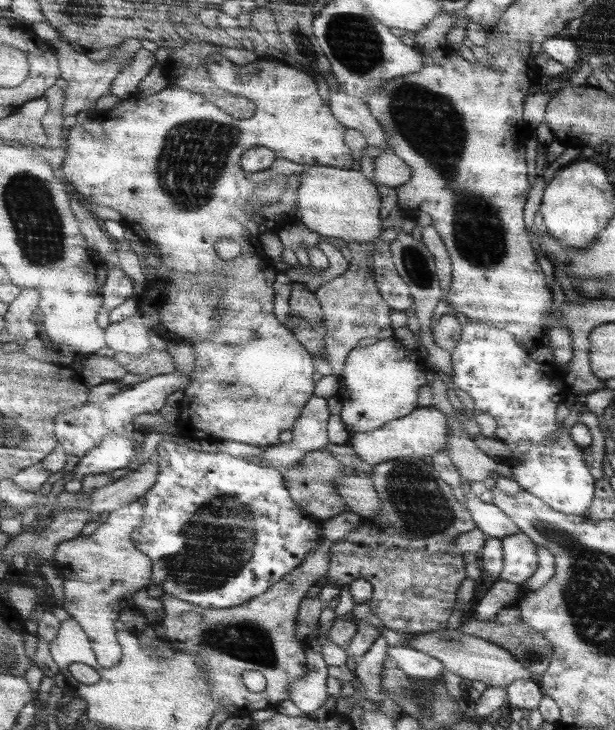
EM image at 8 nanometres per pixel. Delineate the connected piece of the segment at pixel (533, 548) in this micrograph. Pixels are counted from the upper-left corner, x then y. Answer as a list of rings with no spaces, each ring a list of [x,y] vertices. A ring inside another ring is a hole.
[[[523,532],[503,540],[505,544],[505,570],[503,582],[523,586],[533,578],[541,566],[541,548]]]

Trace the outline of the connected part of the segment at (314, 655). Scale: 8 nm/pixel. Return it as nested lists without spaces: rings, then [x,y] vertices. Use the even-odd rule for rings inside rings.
[[[313,640],[307,644],[309,648],[309,674],[305,680],[299,680],[291,692],[291,702],[305,714],[315,714],[325,706],[325,702],[331,698],[327,694],[327,678],[329,678],[329,664],[323,658],[323,646]]]

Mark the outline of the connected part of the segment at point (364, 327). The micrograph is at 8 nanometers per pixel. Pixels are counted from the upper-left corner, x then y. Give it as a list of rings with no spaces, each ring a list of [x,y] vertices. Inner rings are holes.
[[[351,242],[347,244],[353,260],[349,264],[349,270],[335,278],[331,286],[323,286],[323,290],[317,290],[317,298],[323,304],[323,314],[325,314],[325,348],[327,348],[327,360],[333,368],[333,376],[339,376],[347,368],[347,358],[349,354],[359,348],[357,344],[365,338],[379,338],[379,340],[391,340],[395,336],[395,328],[391,322],[391,306],[381,298],[375,276],[373,276],[373,256],[377,242],[371,244],[357,244]]]

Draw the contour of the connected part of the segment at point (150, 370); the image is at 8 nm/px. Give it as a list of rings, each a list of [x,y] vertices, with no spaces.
[[[153,350],[153,354],[147,354],[145,358],[137,358],[133,354],[115,354],[113,356],[121,366],[125,366],[129,370],[129,374],[139,376],[141,380],[149,380],[153,376],[159,374],[173,374],[177,372],[177,360],[171,356],[171,352],[157,352]]]

